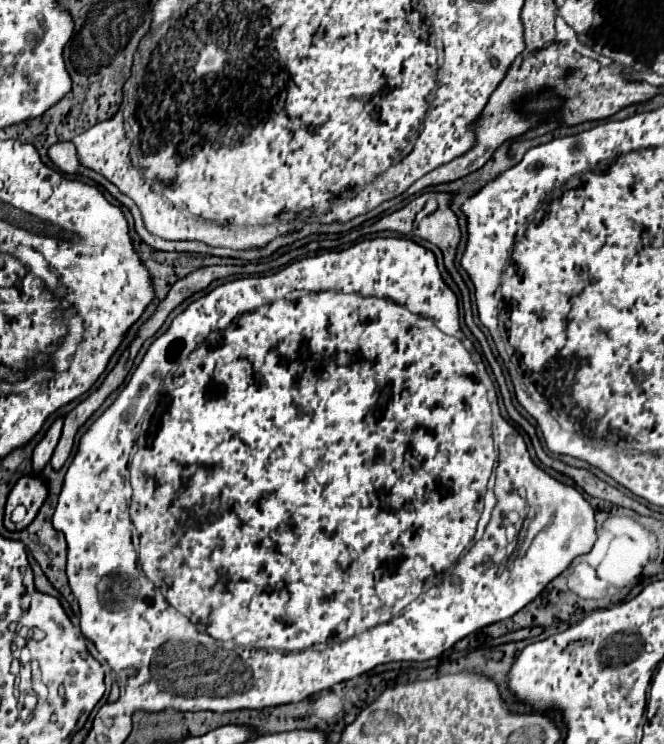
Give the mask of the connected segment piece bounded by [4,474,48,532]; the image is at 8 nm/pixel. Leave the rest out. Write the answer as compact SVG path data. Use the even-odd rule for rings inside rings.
M28 474L28 476L22 476L16 486L12 488L10 496L8 496L8 502L6 502L6 516L4 516L4 526L12 532L16 530L24 530L32 520L34 516L38 514L40 506L46 502L48 498L48 484L42 476L34 476L34 474ZM18 504L24 504L28 508L28 514L22 522L12 522L12 510L18 506Z

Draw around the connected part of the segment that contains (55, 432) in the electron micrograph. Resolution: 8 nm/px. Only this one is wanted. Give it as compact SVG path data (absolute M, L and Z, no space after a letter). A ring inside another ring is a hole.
M56 418L52 422L52 426L48 428L46 436L40 440L40 444L34 448L34 456L32 456L32 462L34 462L34 474L38 474L48 462L50 462L50 456L58 444L58 438L60 438L60 432L62 432L62 422L64 418Z

